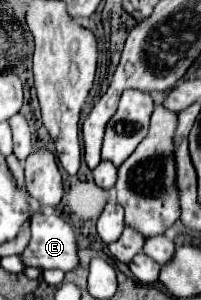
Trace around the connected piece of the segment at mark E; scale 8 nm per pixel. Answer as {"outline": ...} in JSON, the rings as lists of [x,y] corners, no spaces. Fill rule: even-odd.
{"outline":[[[36,213],[30,229],[30,245],[20,255],[28,267],[62,271],[72,271],[78,267],[76,233],[66,219],[54,213]]]}

